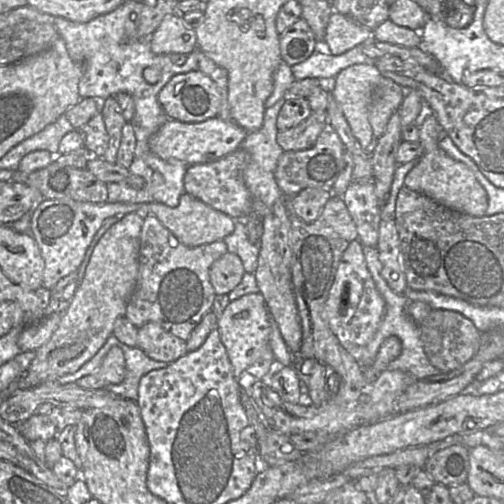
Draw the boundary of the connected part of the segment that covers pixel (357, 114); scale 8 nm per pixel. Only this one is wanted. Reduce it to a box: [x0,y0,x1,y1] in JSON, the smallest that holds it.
[323,64,383,153]

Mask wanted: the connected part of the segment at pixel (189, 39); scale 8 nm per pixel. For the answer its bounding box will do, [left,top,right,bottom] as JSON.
[149,13,197,55]

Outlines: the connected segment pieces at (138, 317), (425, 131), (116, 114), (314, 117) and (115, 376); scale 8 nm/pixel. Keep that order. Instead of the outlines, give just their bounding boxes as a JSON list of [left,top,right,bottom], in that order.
[[125,216,229,341],[404,99,488,217],[101,96,127,164],[277,111,328,151],[75,346,126,389]]

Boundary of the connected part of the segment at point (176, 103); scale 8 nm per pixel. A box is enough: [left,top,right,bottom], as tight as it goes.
[158,70,221,123]

